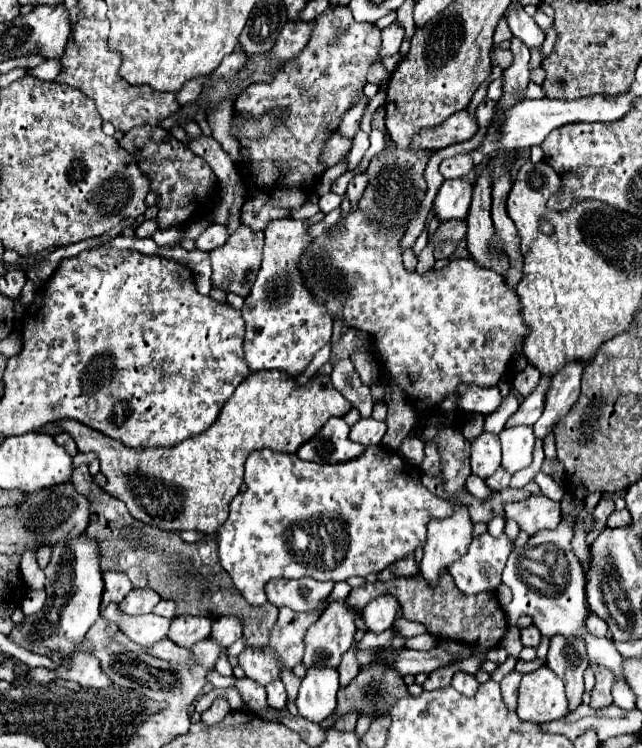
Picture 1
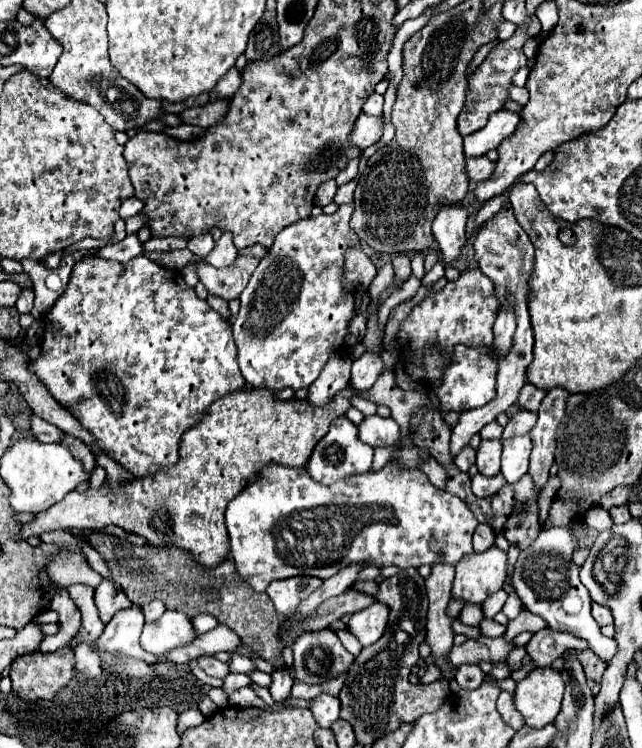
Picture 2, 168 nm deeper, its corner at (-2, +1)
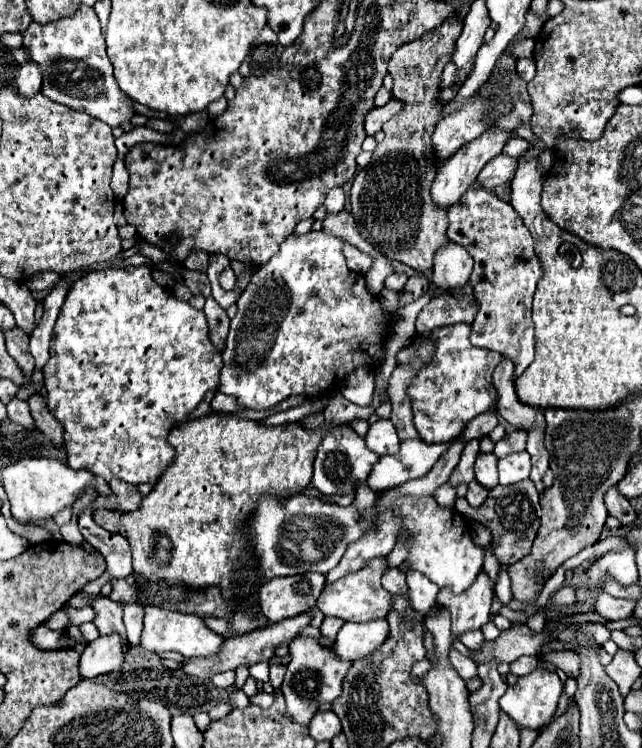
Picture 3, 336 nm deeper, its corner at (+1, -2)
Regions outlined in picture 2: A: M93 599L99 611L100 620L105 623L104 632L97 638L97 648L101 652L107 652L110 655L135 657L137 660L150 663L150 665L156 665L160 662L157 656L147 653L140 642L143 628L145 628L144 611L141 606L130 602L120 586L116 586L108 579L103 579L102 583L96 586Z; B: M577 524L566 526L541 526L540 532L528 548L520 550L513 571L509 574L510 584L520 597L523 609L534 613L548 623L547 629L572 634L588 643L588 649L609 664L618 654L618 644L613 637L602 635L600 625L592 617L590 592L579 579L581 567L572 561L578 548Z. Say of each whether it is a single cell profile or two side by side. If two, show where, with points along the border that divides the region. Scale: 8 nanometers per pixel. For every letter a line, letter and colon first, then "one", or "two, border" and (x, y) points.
A: two, border (133, 604), (122, 608), (105, 624)
B: one

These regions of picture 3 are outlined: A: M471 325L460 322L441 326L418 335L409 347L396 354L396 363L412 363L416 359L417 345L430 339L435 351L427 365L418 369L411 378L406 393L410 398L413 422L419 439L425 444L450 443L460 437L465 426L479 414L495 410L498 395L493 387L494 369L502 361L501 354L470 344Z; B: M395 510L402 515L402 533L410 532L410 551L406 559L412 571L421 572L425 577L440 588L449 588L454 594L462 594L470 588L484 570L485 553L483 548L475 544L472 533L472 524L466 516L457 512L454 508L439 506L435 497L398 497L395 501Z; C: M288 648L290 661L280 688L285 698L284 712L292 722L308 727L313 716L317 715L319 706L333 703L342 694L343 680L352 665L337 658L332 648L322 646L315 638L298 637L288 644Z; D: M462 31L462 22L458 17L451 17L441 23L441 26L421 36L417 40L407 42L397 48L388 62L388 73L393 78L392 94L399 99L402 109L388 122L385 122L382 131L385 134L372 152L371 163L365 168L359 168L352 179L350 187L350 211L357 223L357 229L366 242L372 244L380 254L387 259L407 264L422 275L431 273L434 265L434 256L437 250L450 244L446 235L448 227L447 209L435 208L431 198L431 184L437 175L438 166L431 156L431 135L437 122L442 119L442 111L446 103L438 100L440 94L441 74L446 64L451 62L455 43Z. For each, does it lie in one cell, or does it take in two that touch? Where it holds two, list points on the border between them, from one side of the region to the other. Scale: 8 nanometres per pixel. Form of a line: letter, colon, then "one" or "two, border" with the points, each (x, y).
A: one
B: one
C: one
D: one

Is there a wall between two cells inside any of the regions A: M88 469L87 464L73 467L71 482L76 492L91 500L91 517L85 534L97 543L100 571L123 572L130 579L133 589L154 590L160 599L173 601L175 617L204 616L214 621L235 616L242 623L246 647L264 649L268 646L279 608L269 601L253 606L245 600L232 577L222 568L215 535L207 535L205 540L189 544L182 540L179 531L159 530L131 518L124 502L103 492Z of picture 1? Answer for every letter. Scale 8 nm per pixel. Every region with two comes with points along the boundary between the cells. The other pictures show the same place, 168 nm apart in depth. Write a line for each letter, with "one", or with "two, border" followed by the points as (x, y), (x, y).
A: one

